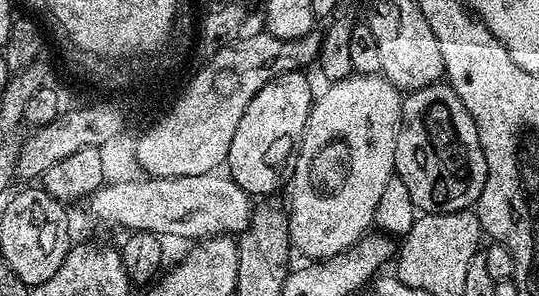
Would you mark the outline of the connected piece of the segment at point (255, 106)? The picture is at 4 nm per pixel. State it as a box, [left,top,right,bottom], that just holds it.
[225,70,316,197]

